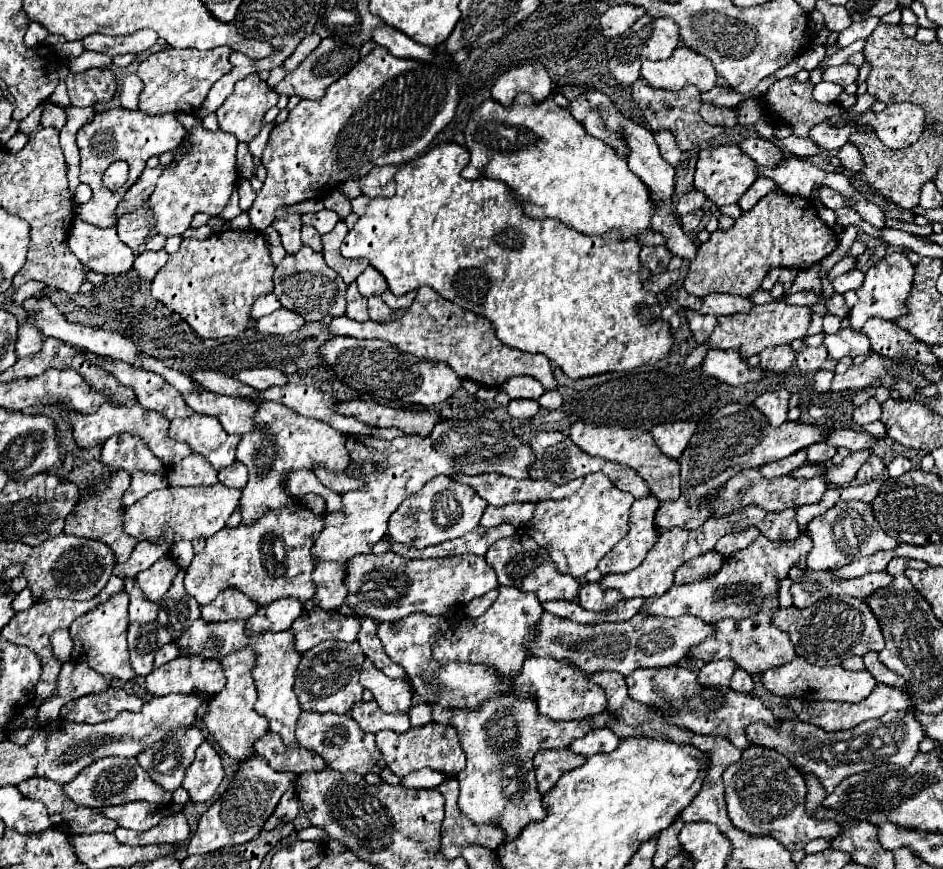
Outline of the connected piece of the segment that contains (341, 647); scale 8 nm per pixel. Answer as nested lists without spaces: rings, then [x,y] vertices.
[[[320,642],[312,650],[302,654],[294,690],[300,698],[300,708],[308,712],[334,712],[346,714],[350,708],[362,700],[362,684],[358,682],[358,672],[364,662],[364,652],[358,642]]]

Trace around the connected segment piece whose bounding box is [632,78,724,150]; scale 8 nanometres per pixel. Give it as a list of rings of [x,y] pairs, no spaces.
[[[642,78],[634,82],[632,86],[632,94],[634,100],[638,102],[638,106],[644,112],[646,122],[650,124],[650,128],[654,132],[662,132],[662,130],[670,130],[676,136],[676,142],[680,146],[680,150],[692,150],[702,146],[704,142],[720,136],[724,132],[722,126],[708,126],[702,118],[700,118],[700,90],[696,86],[684,86],[680,90],[658,90],[652,88],[648,82],[644,82]]]

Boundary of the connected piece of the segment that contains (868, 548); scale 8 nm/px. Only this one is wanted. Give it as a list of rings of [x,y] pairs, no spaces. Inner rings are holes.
[[[860,500],[838,502],[836,506],[828,508],[826,514],[814,518],[804,532],[810,536],[814,544],[808,554],[808,566],[812,570],[842,568],[862,556],[870,556],[880,550],[892,550],[894,546],[898,546],[896,538],[888,538],[888,534],[884,534],[884,530],[878,526],[872,514],[872,506]]]

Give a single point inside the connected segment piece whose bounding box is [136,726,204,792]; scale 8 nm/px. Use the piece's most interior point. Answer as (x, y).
(166, 761)

